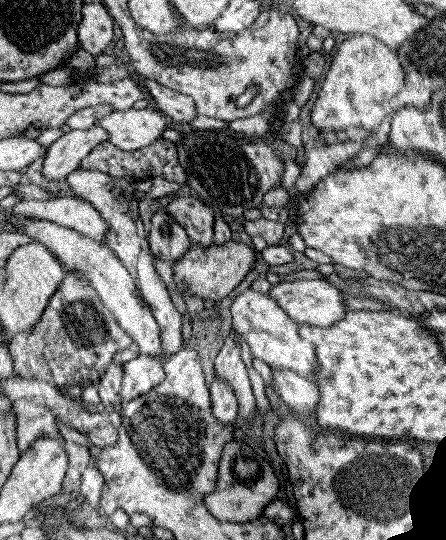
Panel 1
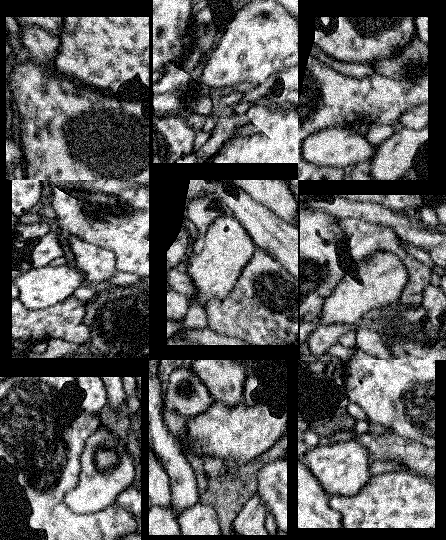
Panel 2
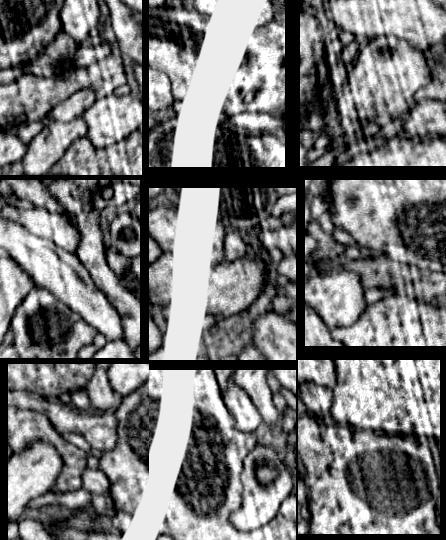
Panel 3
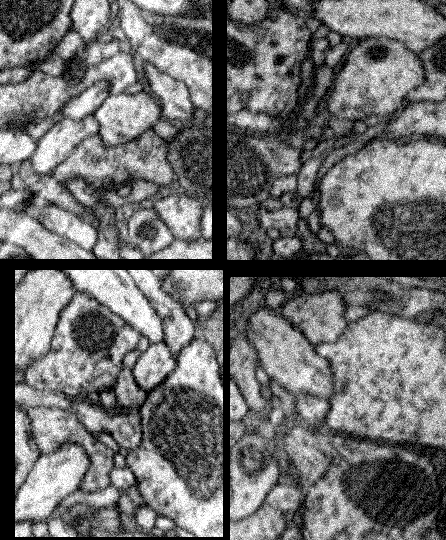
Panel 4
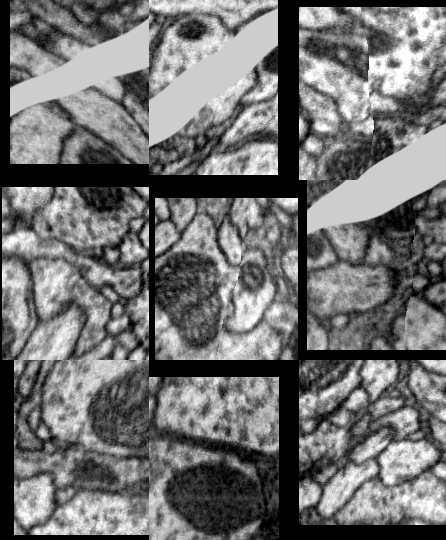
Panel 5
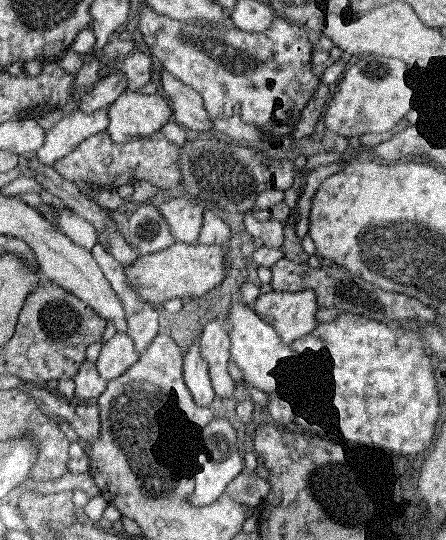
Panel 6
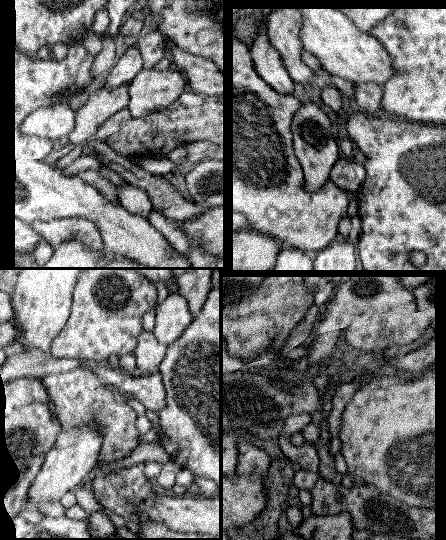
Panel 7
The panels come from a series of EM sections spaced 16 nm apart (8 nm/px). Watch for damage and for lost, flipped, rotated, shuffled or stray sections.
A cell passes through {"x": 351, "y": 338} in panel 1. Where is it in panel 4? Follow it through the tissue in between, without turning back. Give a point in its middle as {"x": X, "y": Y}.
{"x": 394, "y": 383}

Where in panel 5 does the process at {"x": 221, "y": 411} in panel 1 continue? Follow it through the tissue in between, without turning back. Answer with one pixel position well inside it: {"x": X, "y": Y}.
{"x": 229, "y": 242}

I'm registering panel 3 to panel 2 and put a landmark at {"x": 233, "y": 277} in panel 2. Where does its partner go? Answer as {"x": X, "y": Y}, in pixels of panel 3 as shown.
{"x": 6, "y": 320}

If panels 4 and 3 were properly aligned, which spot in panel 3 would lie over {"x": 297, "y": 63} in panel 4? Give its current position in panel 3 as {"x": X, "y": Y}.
{"x": 314, "y": 64}

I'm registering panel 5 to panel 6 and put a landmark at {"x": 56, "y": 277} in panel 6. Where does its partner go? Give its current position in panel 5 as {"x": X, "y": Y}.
{"x": 90, "y": 126}

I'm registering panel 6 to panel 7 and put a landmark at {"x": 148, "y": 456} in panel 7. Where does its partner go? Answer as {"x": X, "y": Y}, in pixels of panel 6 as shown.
{"x": 78, "y": 485}

